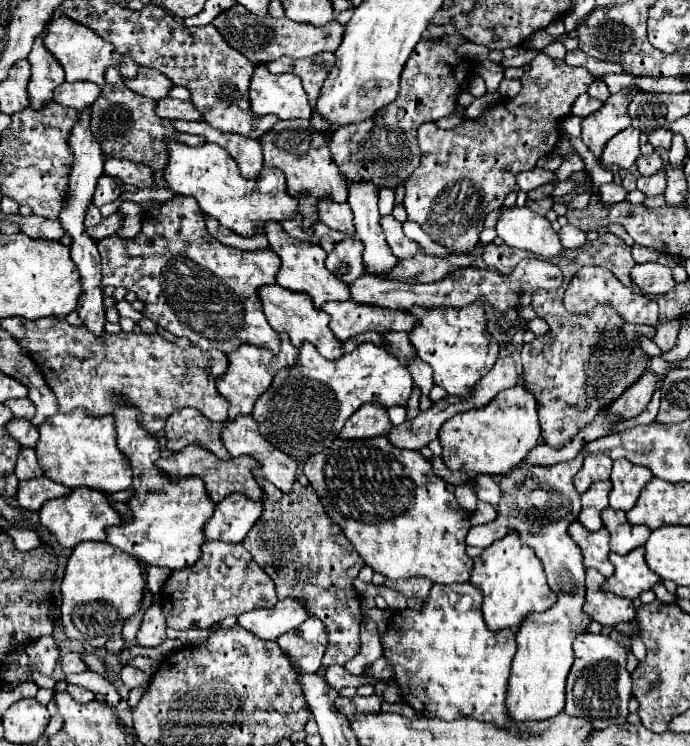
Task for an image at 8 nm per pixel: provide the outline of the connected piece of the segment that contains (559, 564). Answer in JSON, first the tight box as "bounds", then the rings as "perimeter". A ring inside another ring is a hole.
{"bounds":[466,453,590,721],"perimeter":[[[584,453],[572,461],[556,463],[550,467],[522,463],[520,467],[514,467],[512,471],[500,475],[498,485],[502,489],[502,497],[496,509],[496,521],[472,527],[466,537],[466,545],[484,549],[502,539],[506,533],[516,531],[520,541],[536,551],[536,557],[540,557],[544,565],[550,589],[558,593],[558,603],[552,609],[546,613],[528,615],[516,633],[518,651],[512,661],[510,681],[506,689],[506,709],[508,717],[514,721],[544,721],[564,711],[564,687],[574,661],[572,641],[590,625],[590,617],[582,611],[586,597],[582,553],[566,533],[568,525],[576,521],[580,513],[580,493],[574,489],[572,477],[580,469],[582,459]],[[536,517],[544,517],[544,523],[538,529]]]}

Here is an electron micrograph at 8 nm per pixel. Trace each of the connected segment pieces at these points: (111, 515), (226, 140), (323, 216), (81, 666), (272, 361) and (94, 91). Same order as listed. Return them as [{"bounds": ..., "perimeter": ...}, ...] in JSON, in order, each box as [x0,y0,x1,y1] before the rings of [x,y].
[{"bounds":[40,489,122,547],"perimeter":[[[72,489],[70,495],[58,497],[58,499],[50,499],[42,509],[40,509],[40,523],[56,535],[58,543],[62,547],[76,547],[78,543],[84,541],[104,541],[104,529],[112,527],[112,525],[120,525],[122,517],[118,515],[118,511],[110,505],[108,497],[102,495],[100,491],[94,489]]]},{"bounds":[172,121,262,179],"perimeter":[[[172,121],[176,131],[202,135],[208,143],[216,143],[222,149],[228,151],[238,163],[240,175],[246,179],[258,177],[262,169],[262,149],[258,141],[252,141],[250,137],[240,137],[236,133],[224,133],[218,129],[212,129],[206,121]]]},{"bounds":[318,199,354,235],"perimeter":[[[330,199],[318,201],[318,221],[330,229],[344,231],[348,235],[354,233],[352,209],[348,203],[334,203]]]},{"bounds":[60,653,87,675],"perimeter":[[[68,653],[62,657],[60,661],[60,667],[62,671],[68,675],[68,673],[82,673],[87,671],[85,663],[82,663],[80,659],[80,653]]]},{"bounds":[216,335,298,421],"perimeter":[[[282,335],[282,347],[278,355],[268,353],[268,349],[260,349],[252,345],[242,345],[240,349],[236,349],[236,353],[228,353],[228,369],[220,375],[216,387],[222,393],[222,397],[228,399],[230,403],[230,421],[234,421],[238,415],[250,415],[256,399],[270,387],[276,371],[284,367],[292,367],[296,363],[296,357],[298,357],[298,349],[290,345],[288,335]]]},{"bounds":[54,81,100,111],"perimeter":[[[64,81],[62,85],[58,85],[54,89],[56,103],[60,103],[64,107],[78,109],[78,111],[92,105],[92,101],[96,101],[98,95],[100,95],[100,87],[96,83],[88,83],[88,81],[80,81],[80,83]]]}]

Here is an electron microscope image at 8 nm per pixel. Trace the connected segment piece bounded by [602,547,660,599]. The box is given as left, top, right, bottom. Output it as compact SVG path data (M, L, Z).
M642 547L634 549L628 555L610 553L608 559L614 565L614 575L604 581L602 589L612 591L618 597L636 599L642 591L652 589L652 585L660 581L660 577L656 577L656 573L652 573L646 565Z

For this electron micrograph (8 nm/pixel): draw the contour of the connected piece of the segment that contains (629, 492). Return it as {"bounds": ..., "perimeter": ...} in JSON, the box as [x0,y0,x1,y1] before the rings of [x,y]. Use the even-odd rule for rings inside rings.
{"bounds":[610,461,652,511],"perimeter":[[[614,461],[612,467],[612,491],[610,491],[610,507],[630,511],[636,505],[636,499],[642,487],[652,479],[652,473],[640,465],[632,465],[628,461]]]}

